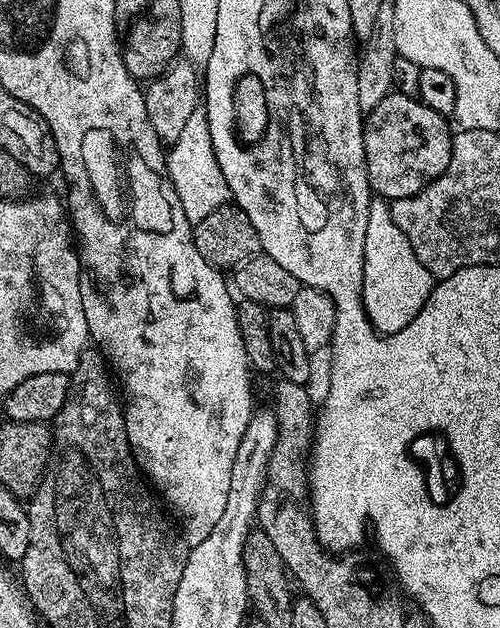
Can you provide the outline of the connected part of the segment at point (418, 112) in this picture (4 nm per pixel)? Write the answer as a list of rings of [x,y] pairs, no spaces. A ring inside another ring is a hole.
[[[398,92],[387,94],[377,108],[369,111],[363,124],[367,179],[372,191],[384,200],[408,198],[424,190],[433,179],[441,177],[449,168],[453,137],[453,126],[451,130],[450,125],[452,123],[444,115],[433,112],[433,108],[420,102],[418,97]]]

